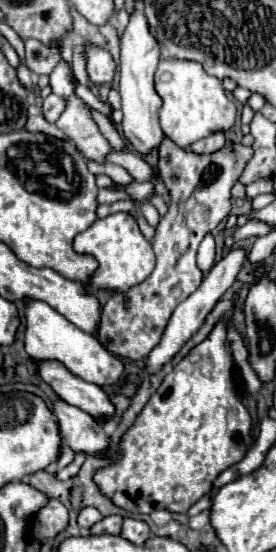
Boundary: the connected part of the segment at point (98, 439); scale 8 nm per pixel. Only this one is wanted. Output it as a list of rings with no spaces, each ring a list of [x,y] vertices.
[[[61,398],[53,402],[53,412],[57,416],[57,424],[65,442],[75,452],[81,450],[85,454],[99,454],[105,450],[109,436],[103,432],[103,428],[95,422],[93,416],[89,416],[77,406],[67,404]]]

